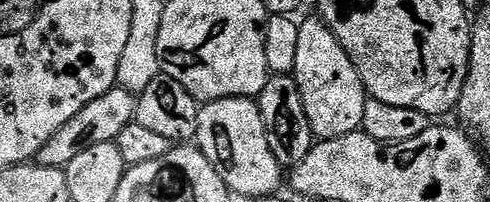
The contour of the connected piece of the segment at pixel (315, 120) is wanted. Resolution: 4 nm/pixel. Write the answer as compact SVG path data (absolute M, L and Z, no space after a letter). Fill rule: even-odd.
M311 16L306 23L303 21L298 31L300 41L296 43L296 68L292 77L300 88L304 116L308 116L315 139L339 138L361 130L368 95L348 52L344 52L340 40L336 40L334 33L317 16Z

